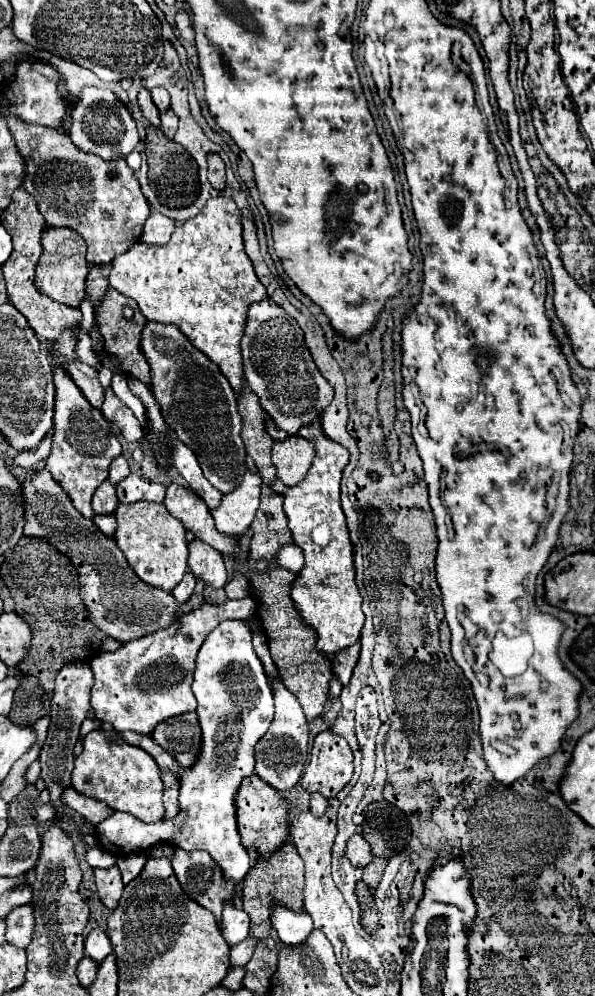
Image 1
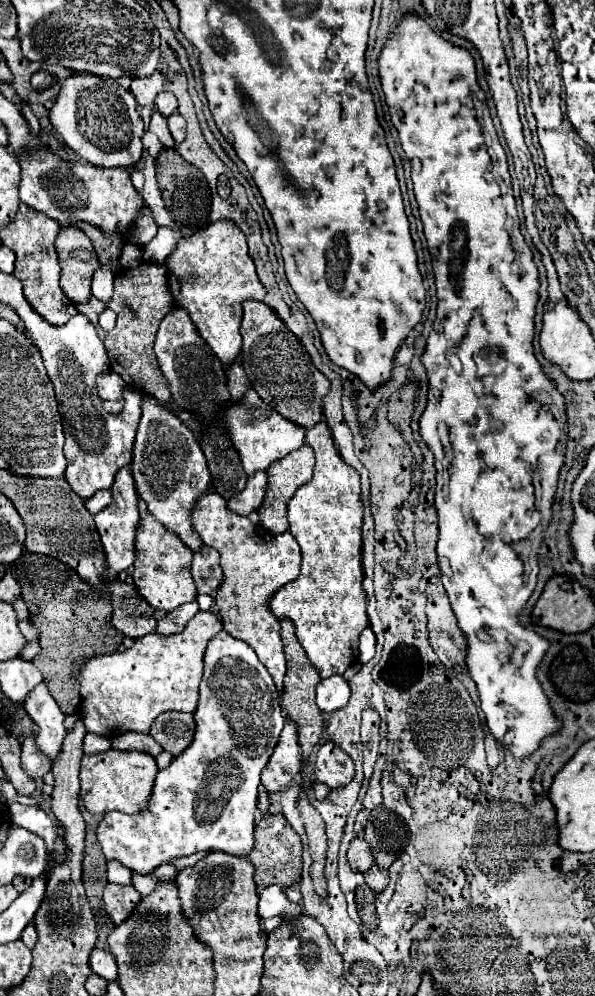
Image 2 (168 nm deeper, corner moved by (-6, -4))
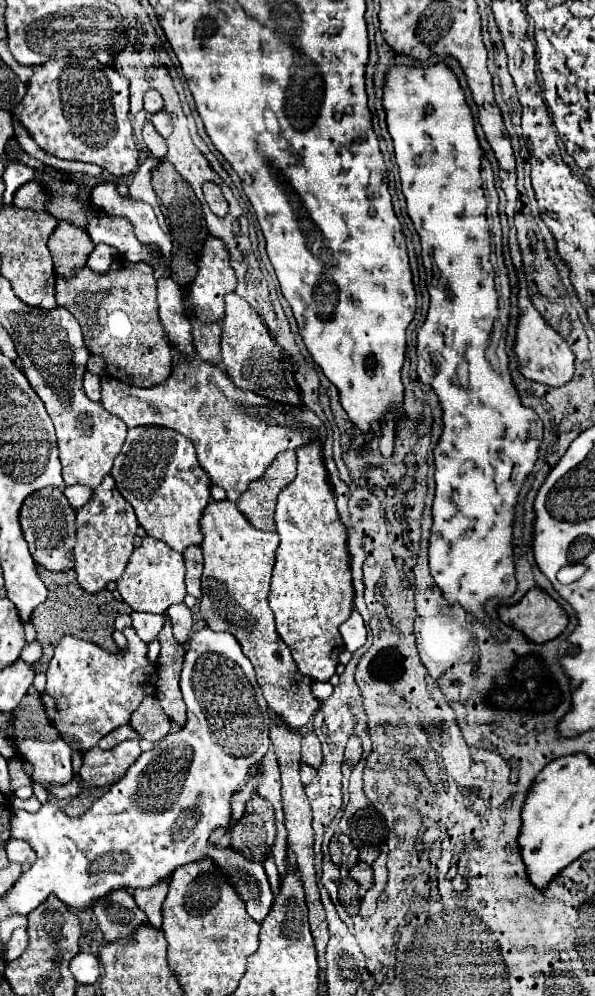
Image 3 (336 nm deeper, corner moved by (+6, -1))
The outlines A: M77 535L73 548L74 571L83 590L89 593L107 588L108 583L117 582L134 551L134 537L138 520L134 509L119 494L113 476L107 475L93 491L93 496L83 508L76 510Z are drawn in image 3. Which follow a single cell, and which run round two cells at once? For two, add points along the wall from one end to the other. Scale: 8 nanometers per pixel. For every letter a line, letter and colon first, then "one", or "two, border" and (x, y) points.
A: one

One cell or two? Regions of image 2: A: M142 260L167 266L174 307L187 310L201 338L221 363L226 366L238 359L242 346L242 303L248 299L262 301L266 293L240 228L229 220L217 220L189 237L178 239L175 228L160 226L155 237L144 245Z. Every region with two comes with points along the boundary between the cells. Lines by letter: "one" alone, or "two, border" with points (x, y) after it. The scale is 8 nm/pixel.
A: two, border (178, 239), (175, 247), (165, 259), (165, 263)

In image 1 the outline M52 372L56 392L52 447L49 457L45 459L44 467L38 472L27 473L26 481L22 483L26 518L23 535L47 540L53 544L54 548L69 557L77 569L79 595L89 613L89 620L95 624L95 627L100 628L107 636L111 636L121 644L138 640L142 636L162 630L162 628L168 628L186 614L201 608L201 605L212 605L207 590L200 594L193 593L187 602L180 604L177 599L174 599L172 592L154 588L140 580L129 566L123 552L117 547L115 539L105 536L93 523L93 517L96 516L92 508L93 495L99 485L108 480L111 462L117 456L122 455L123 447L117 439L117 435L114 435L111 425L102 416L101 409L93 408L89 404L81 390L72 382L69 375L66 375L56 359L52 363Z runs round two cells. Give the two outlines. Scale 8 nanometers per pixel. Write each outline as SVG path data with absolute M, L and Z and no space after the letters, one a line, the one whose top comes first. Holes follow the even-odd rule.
M55 359L52 363L55 386L54 433L49 457L45 459L44 469L61 485L72 505L88 520L93 520L92 501L99 485L109 477L111 462L122 455L123 447L114 435L113 428L102 416L101 409L96 409L85 399L81 390L72 382L69 375Z
M47 469L30 472L22 483L25 504L24 536L36 536L53 544L54 548L66 554L77 569L79 595L89 613L89 620L107 636L125 644L153 634L162 628L178 622L180 618L210 604L207 590L192 596L180 604L172 592L163 591L140 580L129 566L125 555L117 547L114 538L109 538L99 530L93 520L88 520L72 505L63 488L53 480Z

